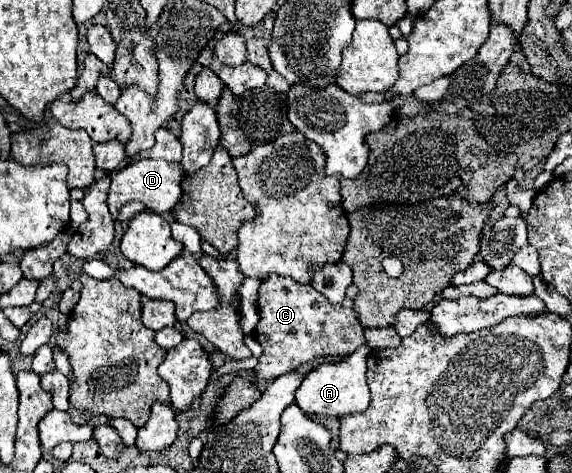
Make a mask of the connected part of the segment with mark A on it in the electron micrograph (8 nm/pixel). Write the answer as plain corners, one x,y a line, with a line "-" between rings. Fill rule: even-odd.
362,345
352,355
344,357
340,363
322,363
314,367
296,391
296,403
306,415
326,415
342,417
346,413
360,413
368,409
370,391
366,383
366,357
370,353
368,345

